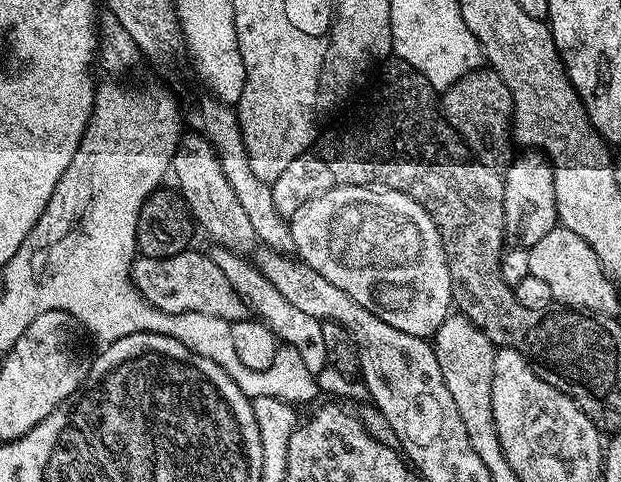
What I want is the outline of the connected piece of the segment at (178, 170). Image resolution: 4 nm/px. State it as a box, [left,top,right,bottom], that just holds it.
[171,133,256,253]

